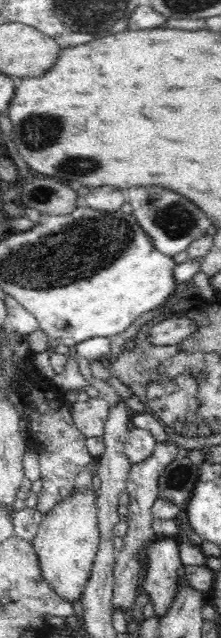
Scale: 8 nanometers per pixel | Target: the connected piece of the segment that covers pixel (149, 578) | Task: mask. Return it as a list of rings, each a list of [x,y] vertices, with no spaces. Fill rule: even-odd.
[[[172,537],[155,539],[146,546],[148,568],[140,586],[154,607],[155,618],[162,619],[172,607],[178,588],[180,557],[185,551]]]

